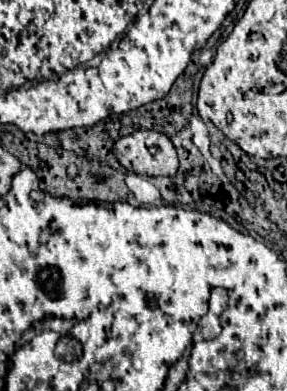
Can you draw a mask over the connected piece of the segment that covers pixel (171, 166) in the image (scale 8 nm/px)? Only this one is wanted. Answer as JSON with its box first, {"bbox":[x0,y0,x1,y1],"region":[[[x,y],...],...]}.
{"bbox":[115,130,179,176],"region":[[[137,130],[115,142],[115,158],[127,170],[141,176],[175,176],[179,168],[171,140],[161,132]]]}

